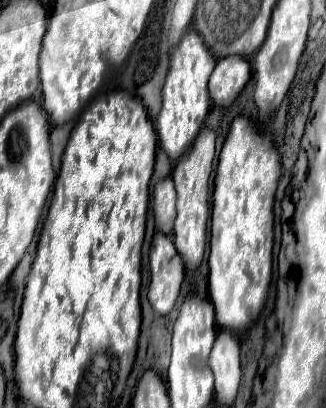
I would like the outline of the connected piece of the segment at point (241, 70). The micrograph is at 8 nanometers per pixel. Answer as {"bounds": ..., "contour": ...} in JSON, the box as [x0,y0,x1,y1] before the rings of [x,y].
{"bounds":[209,56,251,108],"contour":[[[227,56],[217,62],[209,78],[209,94],[213,102],[221,108],[227,108],[241,94],[245,84],[251,78],[251,66],[241,56]]]}

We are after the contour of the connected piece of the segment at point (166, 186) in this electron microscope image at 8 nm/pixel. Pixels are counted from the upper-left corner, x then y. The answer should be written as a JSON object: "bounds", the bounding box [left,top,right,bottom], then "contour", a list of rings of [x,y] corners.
{"bounds":[153,176,175,234],"contour":[[[171,176],[163,178],[155,184],[153,214],[155,214],[157,230],[163,234],[171,234],[173,222],[175,222],[175,186],[173,186]]]}

